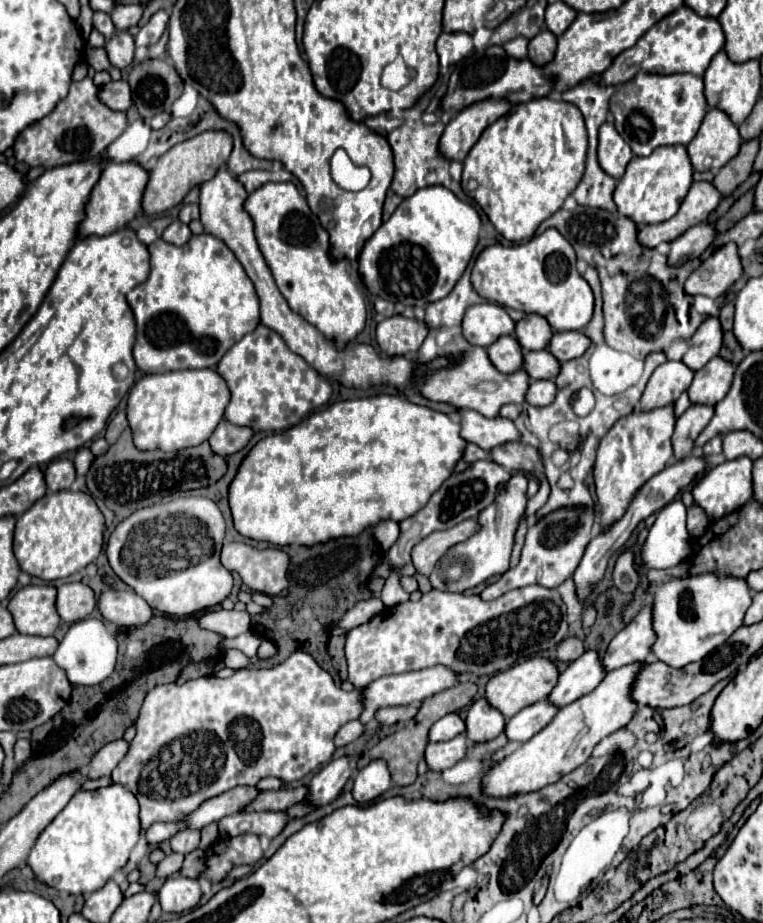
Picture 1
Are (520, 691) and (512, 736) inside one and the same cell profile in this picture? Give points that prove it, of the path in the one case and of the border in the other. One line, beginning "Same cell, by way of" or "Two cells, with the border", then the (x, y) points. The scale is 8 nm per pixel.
Two cells, with the border (507, 720), (518, 714), (523, 708), (547, 699)

